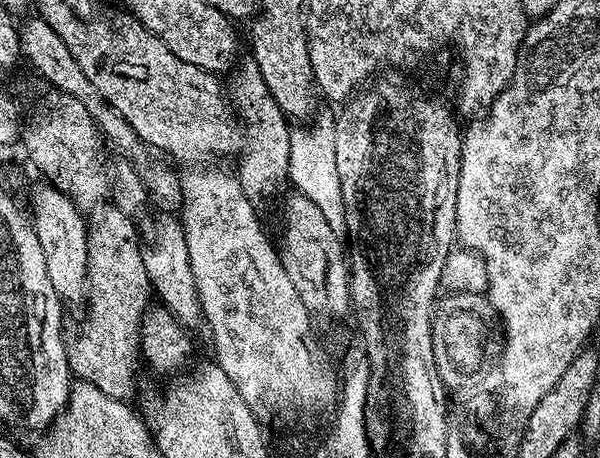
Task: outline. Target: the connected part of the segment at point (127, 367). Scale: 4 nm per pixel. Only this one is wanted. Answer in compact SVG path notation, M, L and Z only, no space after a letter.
M111 201L96 206L90 212L87 225L87 320L67 343L72 376L97 385L109 397L130 400L135 391L135 374L141 365L139 336L143 315L152 299L136 220L126 216Z

